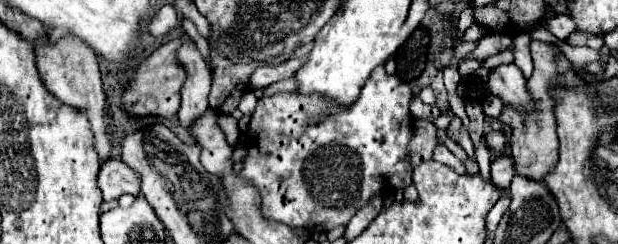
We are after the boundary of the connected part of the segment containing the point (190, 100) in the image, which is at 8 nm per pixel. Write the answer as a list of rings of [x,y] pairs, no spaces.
[[[181,45],[181,49],[179,49],[179,61],[181,61],[181,65],[185,65],[185,69],[187,69],[187,81],[185,81],[183,89],[181,89],[181,109],[179,109],[177,117],[179,117],[181,125],[183,125],[185,129],[189,129],[189,127],[209,109],[207,97],[209,97],[209,89],[211,89],[211,71],[209,71],[209,67],[205,65],[205,61],[203,61],[203,57],[199,55],[199,51],[197,51],[195,45]]]

